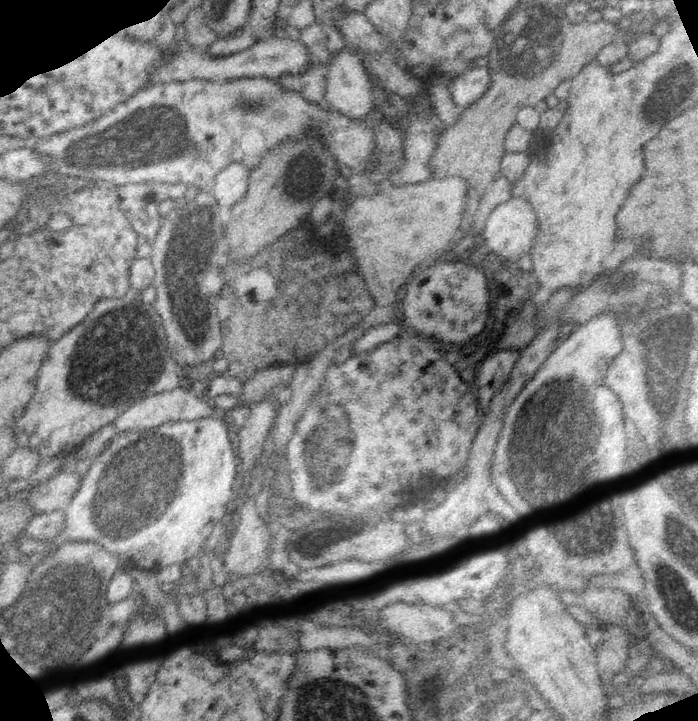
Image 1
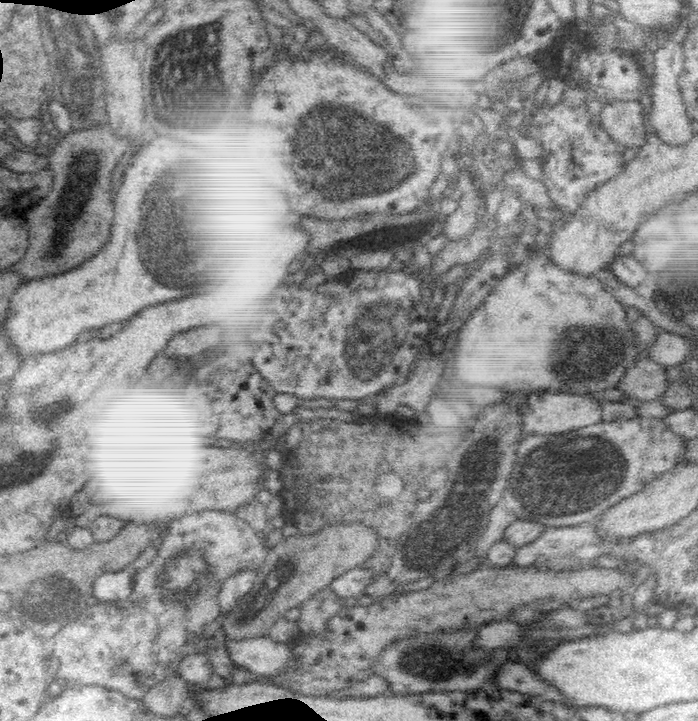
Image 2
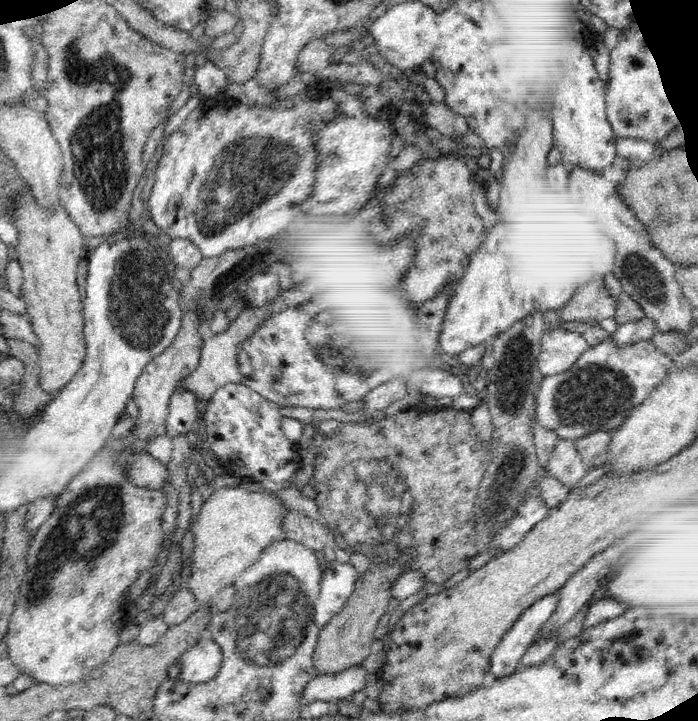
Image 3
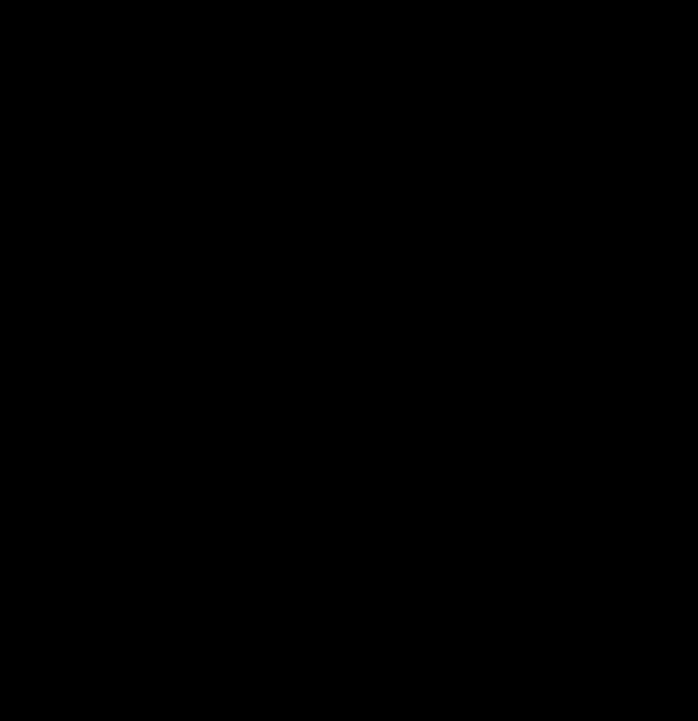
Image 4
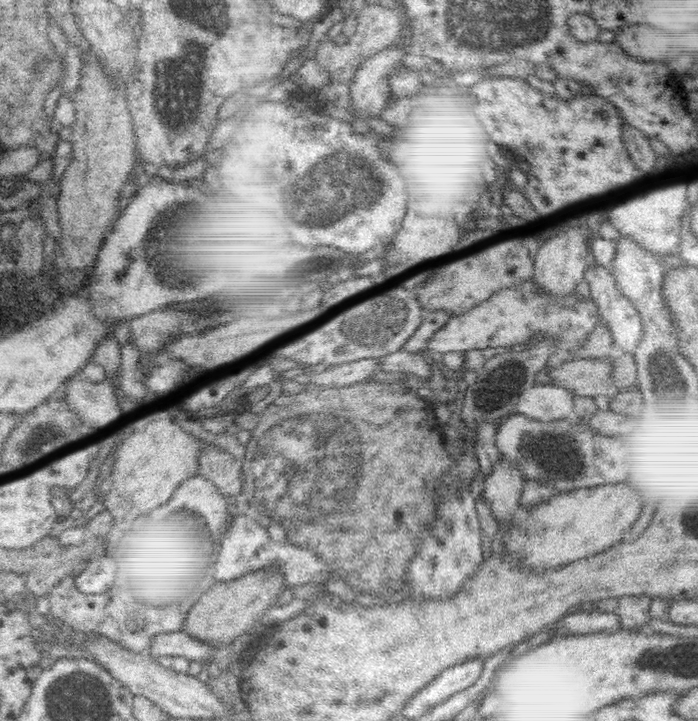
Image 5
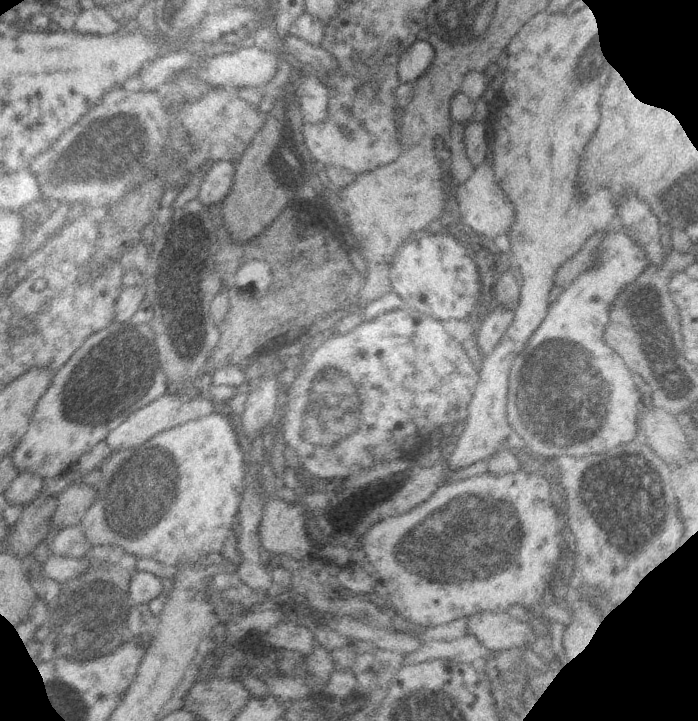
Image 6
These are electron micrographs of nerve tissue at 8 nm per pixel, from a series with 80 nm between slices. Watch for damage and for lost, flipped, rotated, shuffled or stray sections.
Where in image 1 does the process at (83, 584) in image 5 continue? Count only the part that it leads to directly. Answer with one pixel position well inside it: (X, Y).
(467, 88)

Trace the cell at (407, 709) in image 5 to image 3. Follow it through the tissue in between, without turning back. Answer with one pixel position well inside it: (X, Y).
(521, 635)

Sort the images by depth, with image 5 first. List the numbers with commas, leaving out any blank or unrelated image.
5, 3, 2, 6, 1

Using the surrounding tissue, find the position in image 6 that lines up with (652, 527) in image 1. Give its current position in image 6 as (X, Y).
(693, 497)

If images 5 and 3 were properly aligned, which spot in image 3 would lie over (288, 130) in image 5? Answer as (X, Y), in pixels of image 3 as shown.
(192, 151)

